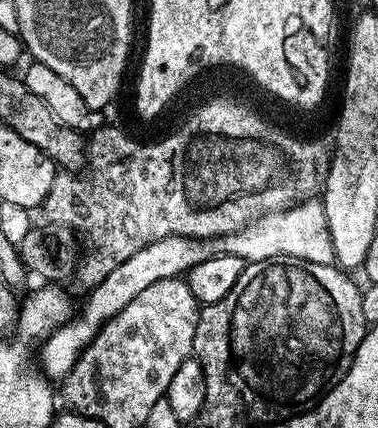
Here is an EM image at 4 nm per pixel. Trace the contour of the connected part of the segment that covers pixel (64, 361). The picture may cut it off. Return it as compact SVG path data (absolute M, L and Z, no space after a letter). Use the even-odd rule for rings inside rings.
M306 198L289 208L281 208L277 212L267 212L264 216L258 216L256 220L250 220L246 228L240 228L238 232L232 232L220 238L190 238L188 236L168 236L159 242L151 242L143 246L127 262L115 266L103 282L96 284L88 293L89 301L85 309L77 317L66 319L58 323L44 337L41 348L41 368L50 376L53 382L60 382L75 366L75 362L81 356L82 350L95 338L95 334L106 320L123 310L135 294L143 294L147 286L151 286L160 280L171 280L188 273L194 264L203 262L214 254L238 256L241 260L252 262L254 260L276 260L278 256L290 256L307 262L319 262L320 264L333 264L333 243L331 234L327 230L327 214L324 203L317 198Z

